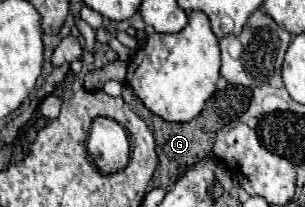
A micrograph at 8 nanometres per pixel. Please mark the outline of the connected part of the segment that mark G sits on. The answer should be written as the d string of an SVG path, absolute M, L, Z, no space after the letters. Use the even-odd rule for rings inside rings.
M124 86L122 90L122 98L124 102L128 102L128 106L142 118L148 122L148 126L152 128L152 134L154 134L154 140L156 140L156 154L158 154L158 168L152 176L152 182L150 182L150 188L170 188L176 178L180 176L180 168L182 168L182 174L188 170L190 164L198 162L200 158L208 156L212 152L212 146L214 146L214 136L216 132L238 120L238 116L248 108L248 102L250 102L250 90L244 88L244 86L228 86L224 90L218 90L214 92L214 96L206 102L206 108L200 112L200 116L196 116L192 122L186 122L186 124L170 124L170 122L164 122L160 116L154 116L150 114L142 104L140 100L132 94L132 90L128 86Z

